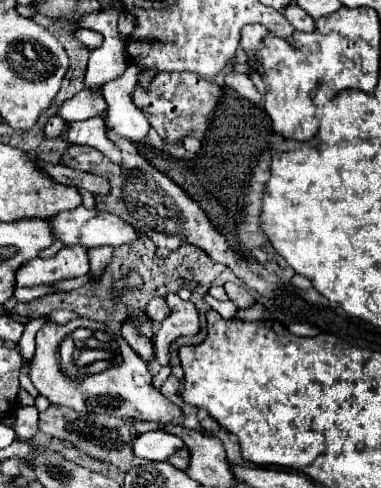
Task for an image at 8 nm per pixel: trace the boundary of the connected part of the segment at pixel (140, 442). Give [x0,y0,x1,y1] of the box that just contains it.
[133,430,183,462]

